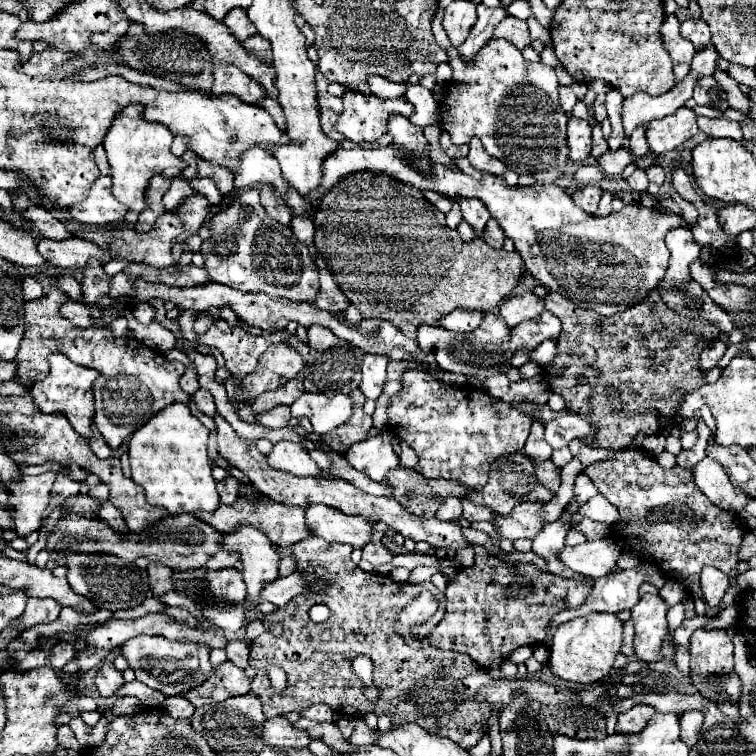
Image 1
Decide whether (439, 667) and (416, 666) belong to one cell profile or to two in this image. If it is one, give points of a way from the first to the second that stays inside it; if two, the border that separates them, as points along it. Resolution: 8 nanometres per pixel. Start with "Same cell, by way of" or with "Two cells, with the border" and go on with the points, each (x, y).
Same cell, by way of (428, 670)

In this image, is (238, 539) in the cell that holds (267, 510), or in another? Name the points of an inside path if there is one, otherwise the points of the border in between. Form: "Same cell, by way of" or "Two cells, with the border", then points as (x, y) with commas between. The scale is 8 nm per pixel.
Two cells, with the border (222, 533), (233, 532), (240, 525), (254, 526), (264, 535), (267, 535), (269, 542), (276, 547)

